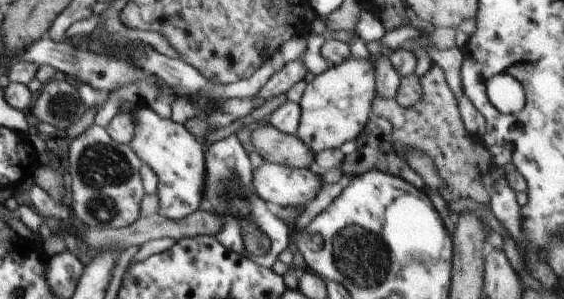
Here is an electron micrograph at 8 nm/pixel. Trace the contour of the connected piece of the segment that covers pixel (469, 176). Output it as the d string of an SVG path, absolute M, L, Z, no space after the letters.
M432 63L426 74L419 78L422 94L413 108L401 107L395 98L382 98L377 94L371 104L373 113L391 122L393 147L398 156L404 159L404 153L415 148L433 158L442 179L438 192L446 203L451 204L461 198L472 199L491 209L490 193L482 182L483 175L494 169L490 151L483 145L480 136L472 136L465 131L455 96L449 89L443 70Z

